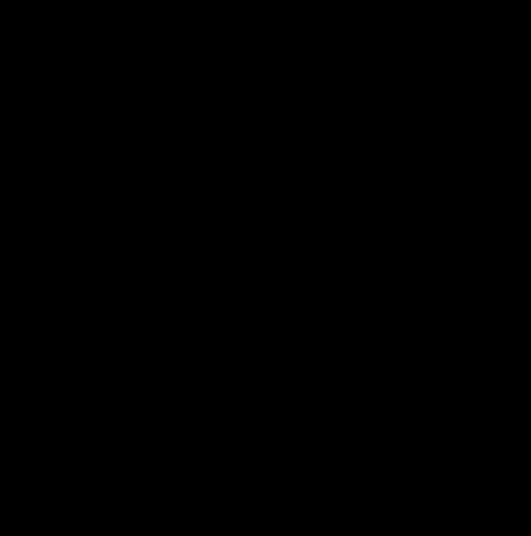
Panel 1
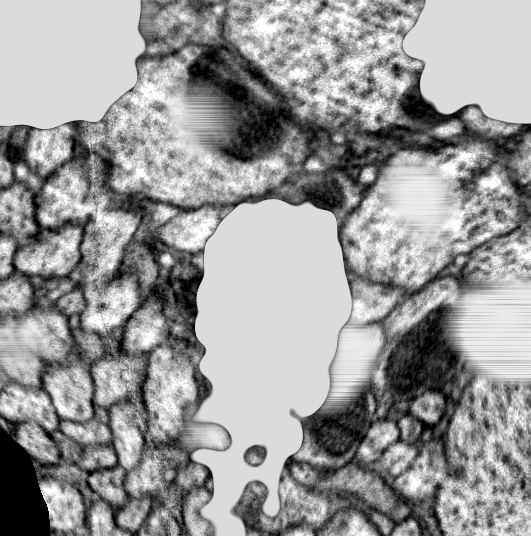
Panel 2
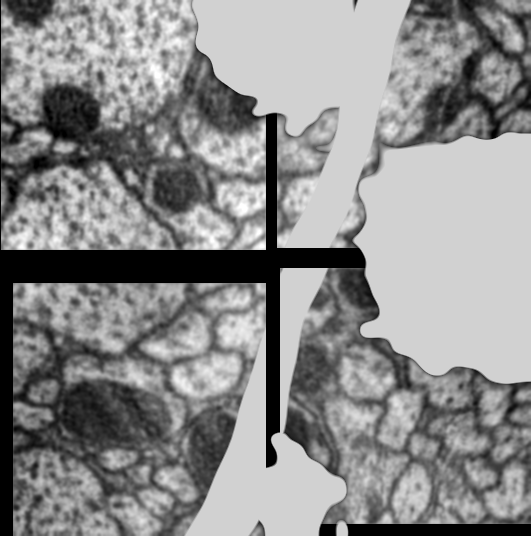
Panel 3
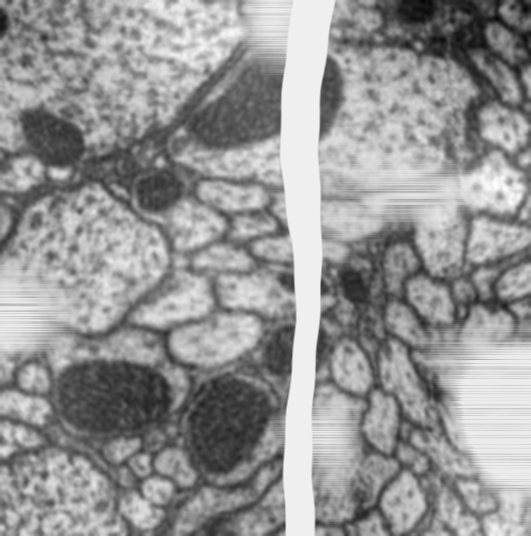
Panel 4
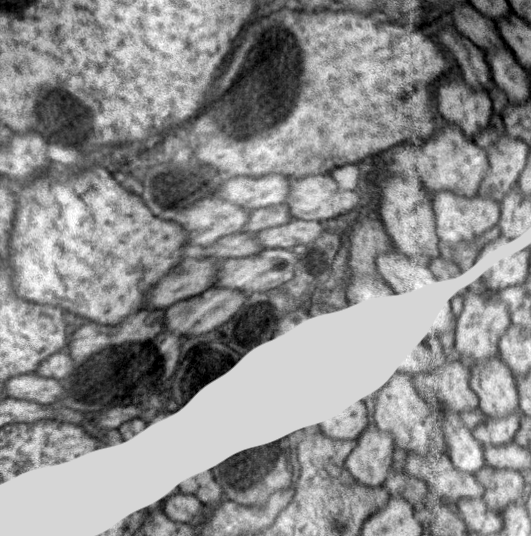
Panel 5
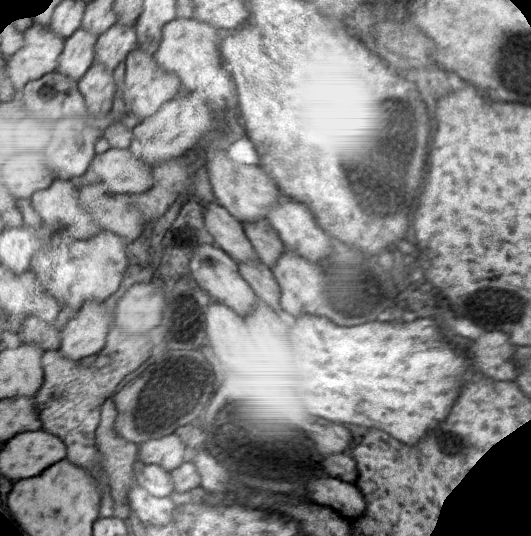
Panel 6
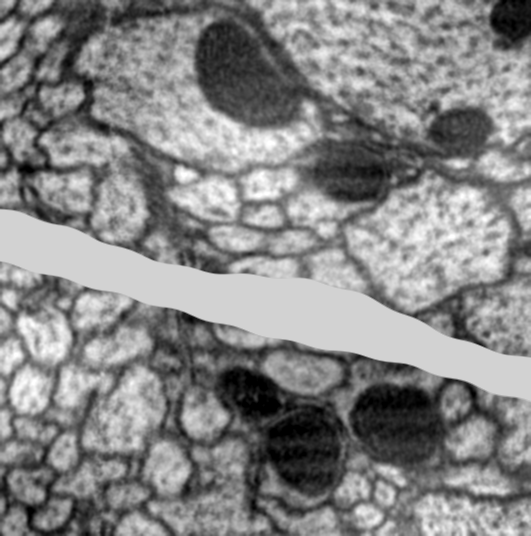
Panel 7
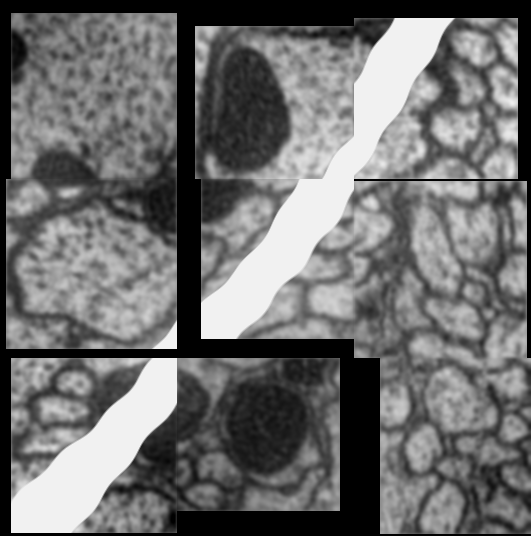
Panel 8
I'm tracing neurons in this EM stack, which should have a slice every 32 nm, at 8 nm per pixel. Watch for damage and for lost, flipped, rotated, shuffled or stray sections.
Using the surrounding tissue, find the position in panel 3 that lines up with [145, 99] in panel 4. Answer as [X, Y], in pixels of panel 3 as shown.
[159, 63]

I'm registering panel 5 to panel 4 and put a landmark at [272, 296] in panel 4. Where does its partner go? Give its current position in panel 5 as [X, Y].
[254, 277]

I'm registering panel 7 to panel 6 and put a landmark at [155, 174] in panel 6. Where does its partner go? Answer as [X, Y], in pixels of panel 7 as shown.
[146, 243]

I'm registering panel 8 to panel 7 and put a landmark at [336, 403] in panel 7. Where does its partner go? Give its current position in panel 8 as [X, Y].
[221, 381]

